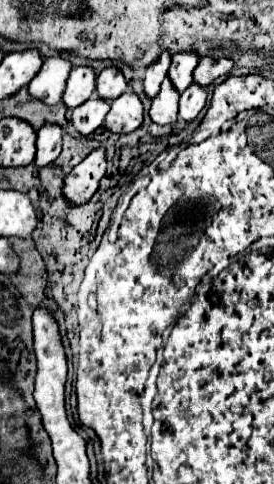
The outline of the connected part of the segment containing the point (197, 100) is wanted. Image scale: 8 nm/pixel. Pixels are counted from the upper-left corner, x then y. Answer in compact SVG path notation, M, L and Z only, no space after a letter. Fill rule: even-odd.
M191 82L179 100L179 118L185 122L195 120L207 102L207 90L197 82Z

